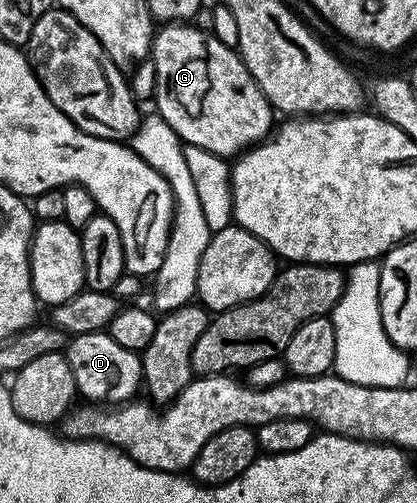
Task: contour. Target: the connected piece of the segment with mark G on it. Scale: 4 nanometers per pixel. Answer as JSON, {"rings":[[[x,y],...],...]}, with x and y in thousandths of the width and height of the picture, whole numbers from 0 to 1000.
{"rings":[[[403,44],[365,76],[360,115],[369,123],[374,159],[369,193],[372,221],[417,258],[444,288],[480,292],[535,314],[556,314],[578,298],[609,290],[626,280],[624,207],[628,193],[624,173],[609,163],[600,139],[576,115],[566,95],[544,95],[523,83],[506,64],[463,52],[451,44]]]}

